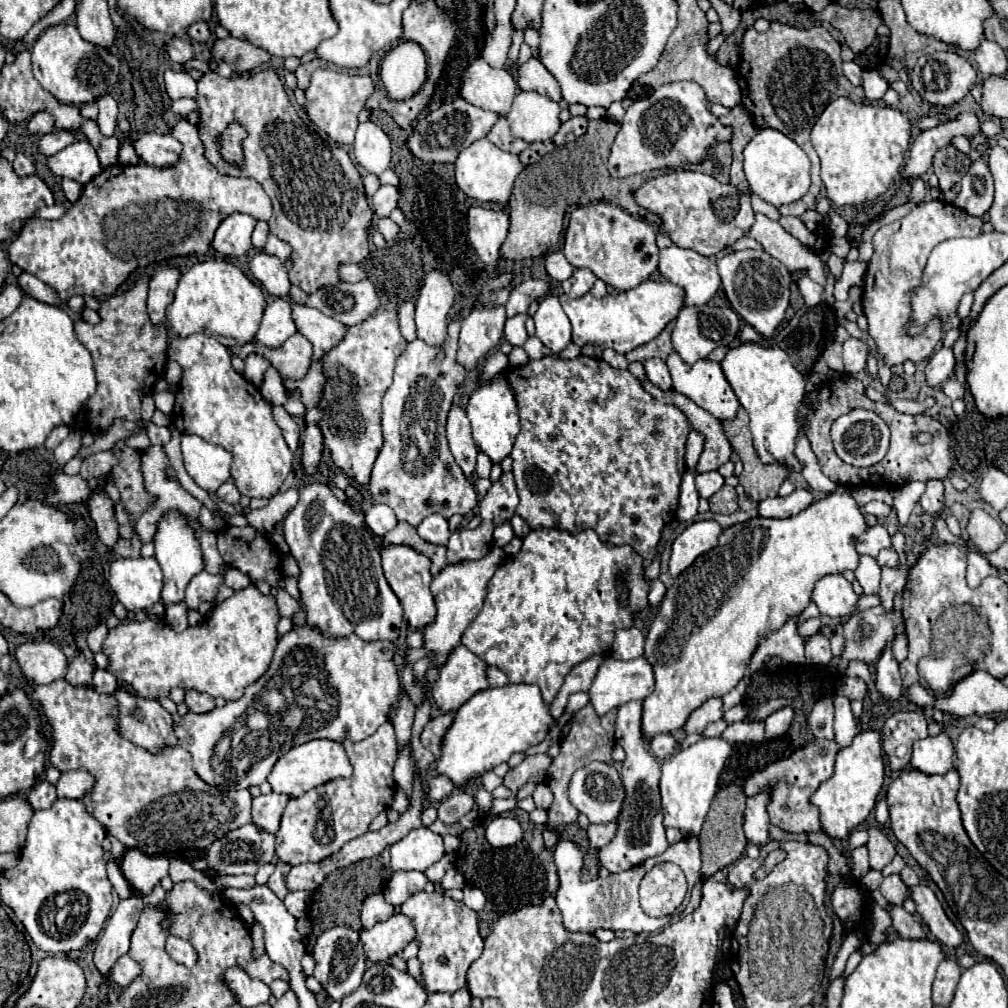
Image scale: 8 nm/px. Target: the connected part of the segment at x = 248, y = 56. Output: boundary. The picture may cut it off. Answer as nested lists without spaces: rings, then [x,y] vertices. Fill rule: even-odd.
[[[226,37],[214,43],[212,49],[212,59],[214,61],[228,61],[228,65],[236,71],[236,73],[244,73],[244,71],[252,71],[254,67],[268,63],[270,61],[270,53],[266,49],[260,49],[256,45],[252,45],[250,41],[238,39],[238,37]]]

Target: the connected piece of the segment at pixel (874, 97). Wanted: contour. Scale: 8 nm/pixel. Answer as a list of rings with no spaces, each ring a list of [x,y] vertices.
[[[863,70],[862,86],[868,101],[878,101],[888,90],[889,84],[876,70]]]

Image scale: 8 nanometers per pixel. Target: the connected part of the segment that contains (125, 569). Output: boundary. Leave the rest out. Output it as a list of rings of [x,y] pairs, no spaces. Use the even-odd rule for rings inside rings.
[[[154,557],[116,559],[110,565],[110,587],[132,613],[146,611],[160,601],[162,569]]]

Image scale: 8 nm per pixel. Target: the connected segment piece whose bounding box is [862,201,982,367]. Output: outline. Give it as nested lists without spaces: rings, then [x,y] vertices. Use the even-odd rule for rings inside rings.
[[[922,201],[906,217],[884,225],[872,237],[874,255],[868,263],[864,277],[862,307],[868,317],[868,335],[874,339],[876,349],[888,367],[902,365],[904,361],[924,361],[932,355],[936,343],[942,339],[942,323],[934,319],[920,337],[906,337],[902,325],[910,317],[910,293],[920,283],[926,259],[932,247],[950,237],[976,237],[982,229],[982,219],[968,217],[960,207],[946,201]]]

